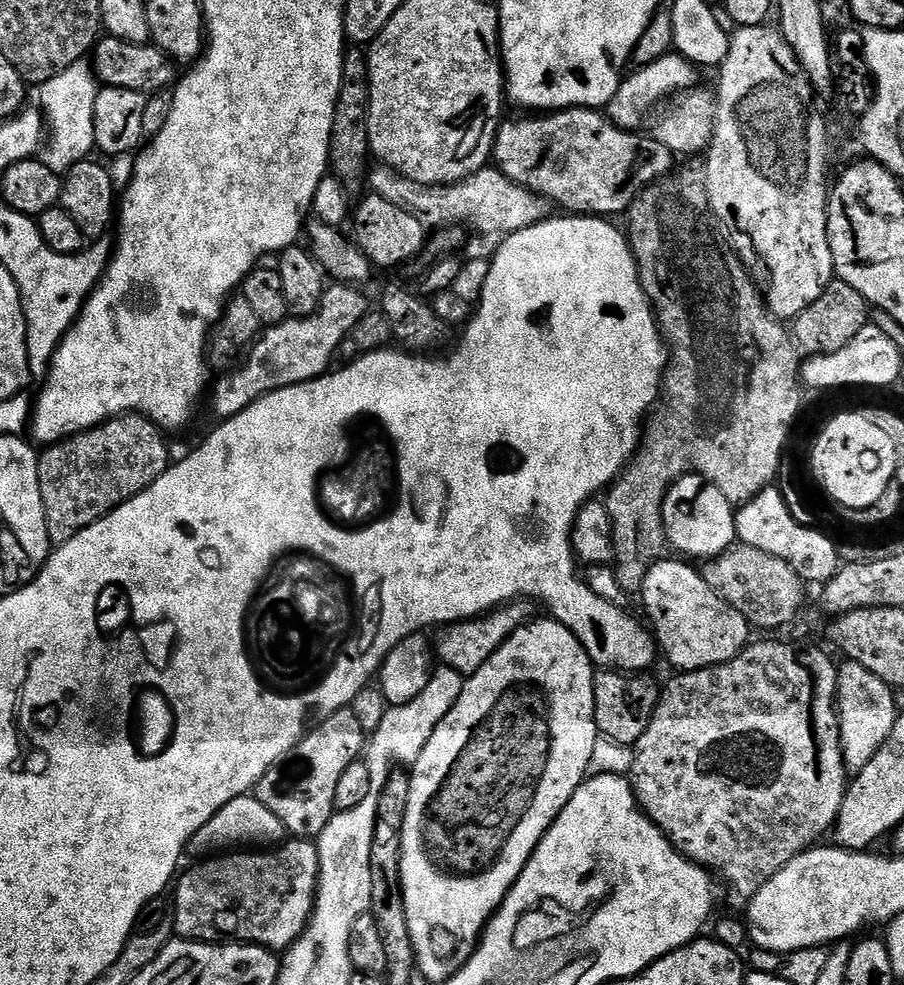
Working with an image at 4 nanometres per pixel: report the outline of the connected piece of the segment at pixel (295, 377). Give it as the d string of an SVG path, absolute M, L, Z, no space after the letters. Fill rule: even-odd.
M329 283L322 294L322 302L314 314L292 316L281 322L281 324L265 327L255 343L247 349L247 352L249 351L248 361L245 364L237 363L235 365L235 367L237 366L236 369L233 367L231 370L225 371L217 379L221 380L217 384L215 381L211 385L212 408L216 411L217 416L215 419L220 422L229 420L231 416L236 416L239 412L245 412L254 401L271 392L277 392L295 384L319 381L320 377L329 371L328 363L331 362L332 356L334 360L334 357L339 353L342 338L346 338L346 334L350 334L350 330L354 330L354 326L358 323L358 318L362 318L370 310L367 298L360 292L363 291L351 284Z

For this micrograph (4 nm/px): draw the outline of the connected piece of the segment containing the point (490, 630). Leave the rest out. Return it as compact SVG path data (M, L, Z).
M509 602L501 607L493 608L473 620L462 620L459 624L445 624L435 633L434 656L445 668L452 668L461 674L471 674L491 658L494 653L517 632L523 624L533 619L533 605L528 602Z

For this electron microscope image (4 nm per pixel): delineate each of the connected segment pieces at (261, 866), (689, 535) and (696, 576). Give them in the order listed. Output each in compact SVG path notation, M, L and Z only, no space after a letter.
M288 838L271 850L232 850L201 859L182 876L174 884L177 937L201 942L231 938L287 950L304 932L316 905L320 859L311 839Z
M683 476L668 487L662 506L662 518L665 541L671 547L673 544L681 552L677 552L681 557L693 561L707 562L737 543L734 505L728 501L724 491L702 476Z
M661 558L652 564L642 589L647 623L663 659L665 656L680 672L697 672L699 668L730 662L750 643L748 619L710 590L703 575L697 569L695 572L691 563L675 559Z

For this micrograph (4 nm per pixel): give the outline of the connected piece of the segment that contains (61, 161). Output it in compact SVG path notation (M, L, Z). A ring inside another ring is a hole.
M85 61L75 63L39 87L39 107L48 127L48 145L41 149L40 159L61 176L77 162L87 159L95 149L94 102L97 91L98 82L91 65Z

